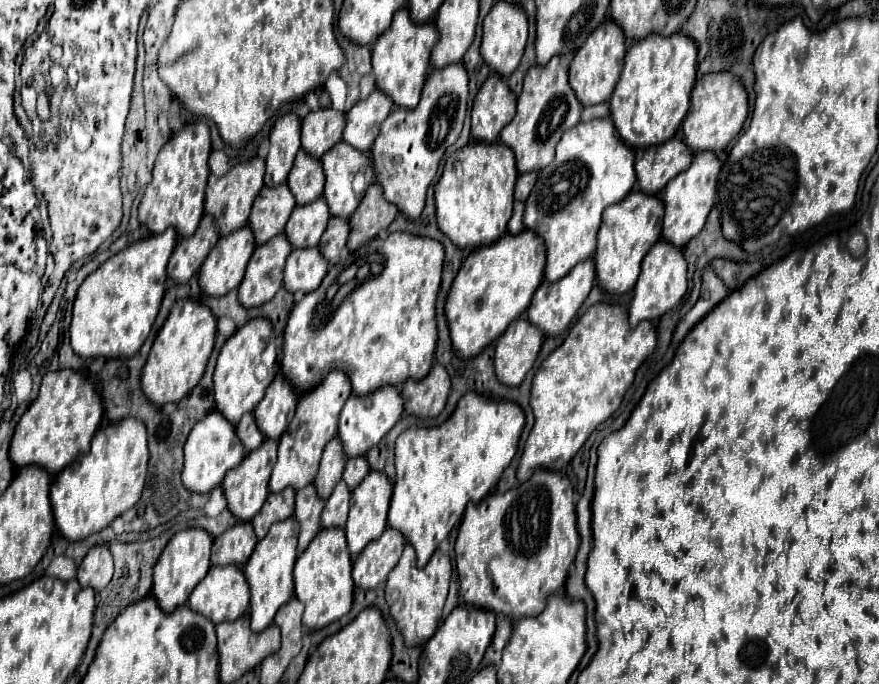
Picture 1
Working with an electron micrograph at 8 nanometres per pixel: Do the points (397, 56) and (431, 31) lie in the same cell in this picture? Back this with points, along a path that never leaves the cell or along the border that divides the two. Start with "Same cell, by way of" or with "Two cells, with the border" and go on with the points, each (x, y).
Same cell, by way of (417, 50), (418, 41)

